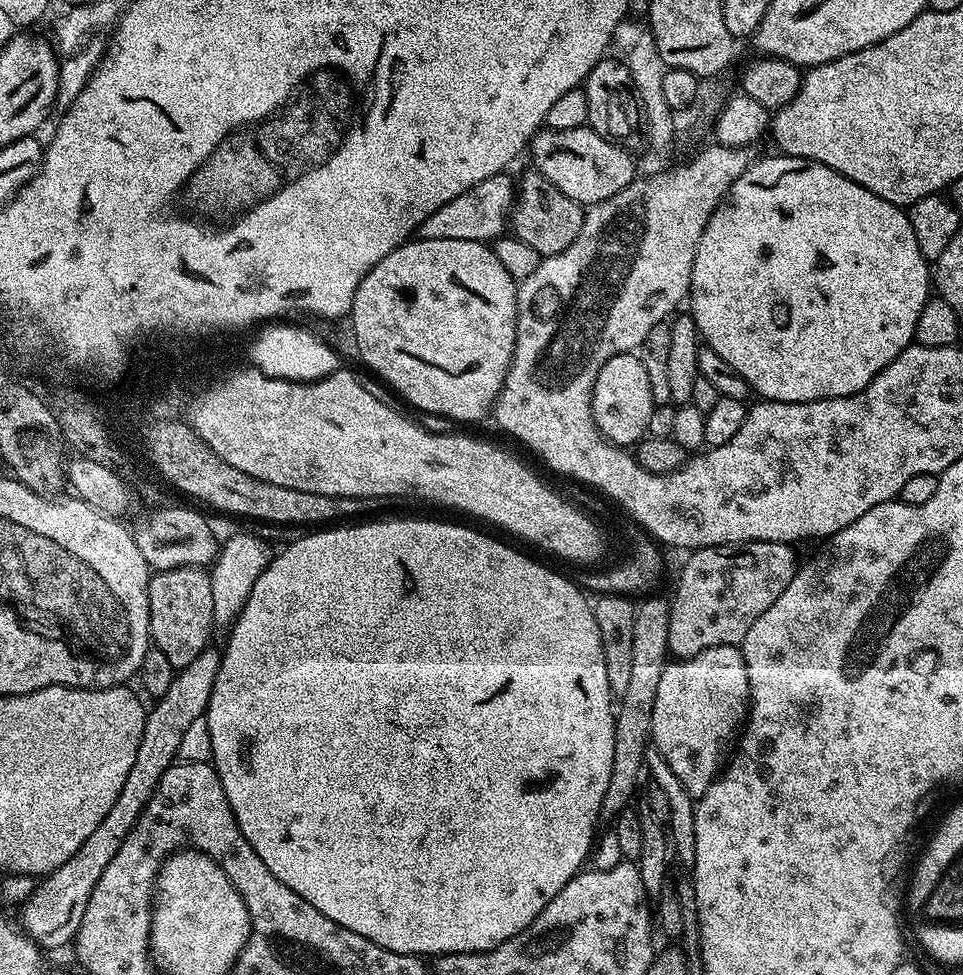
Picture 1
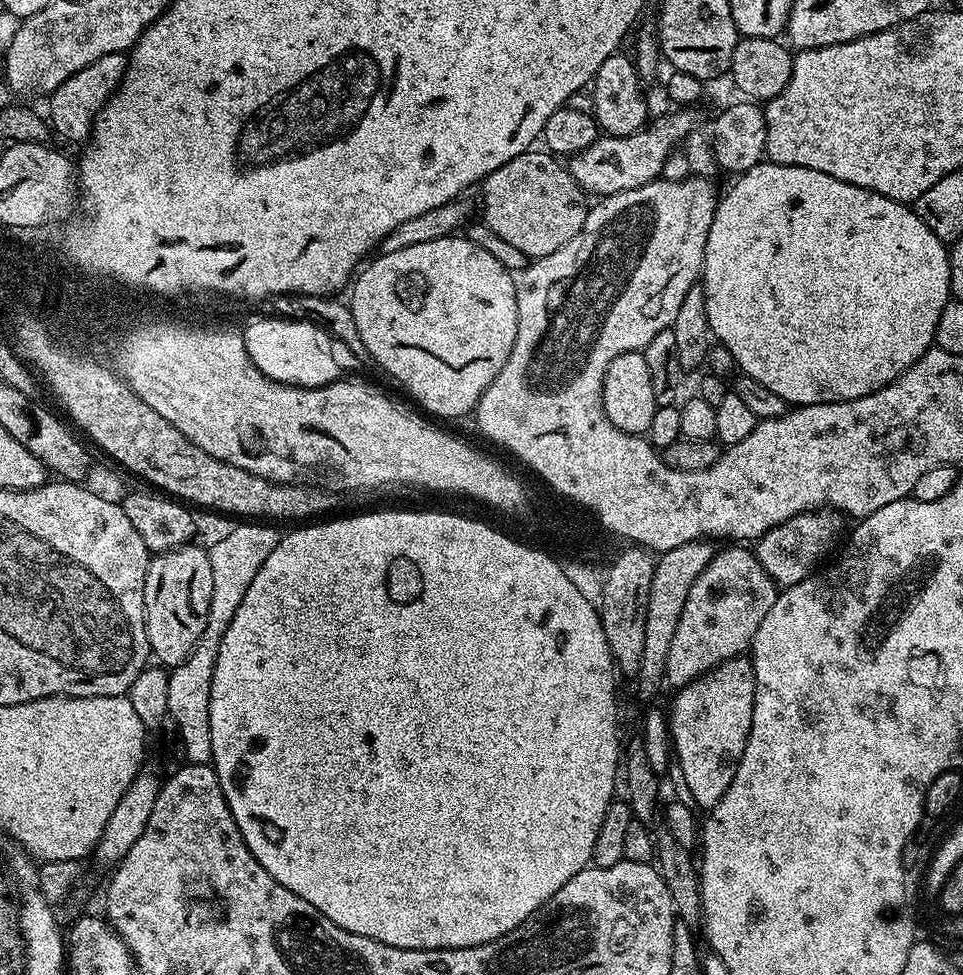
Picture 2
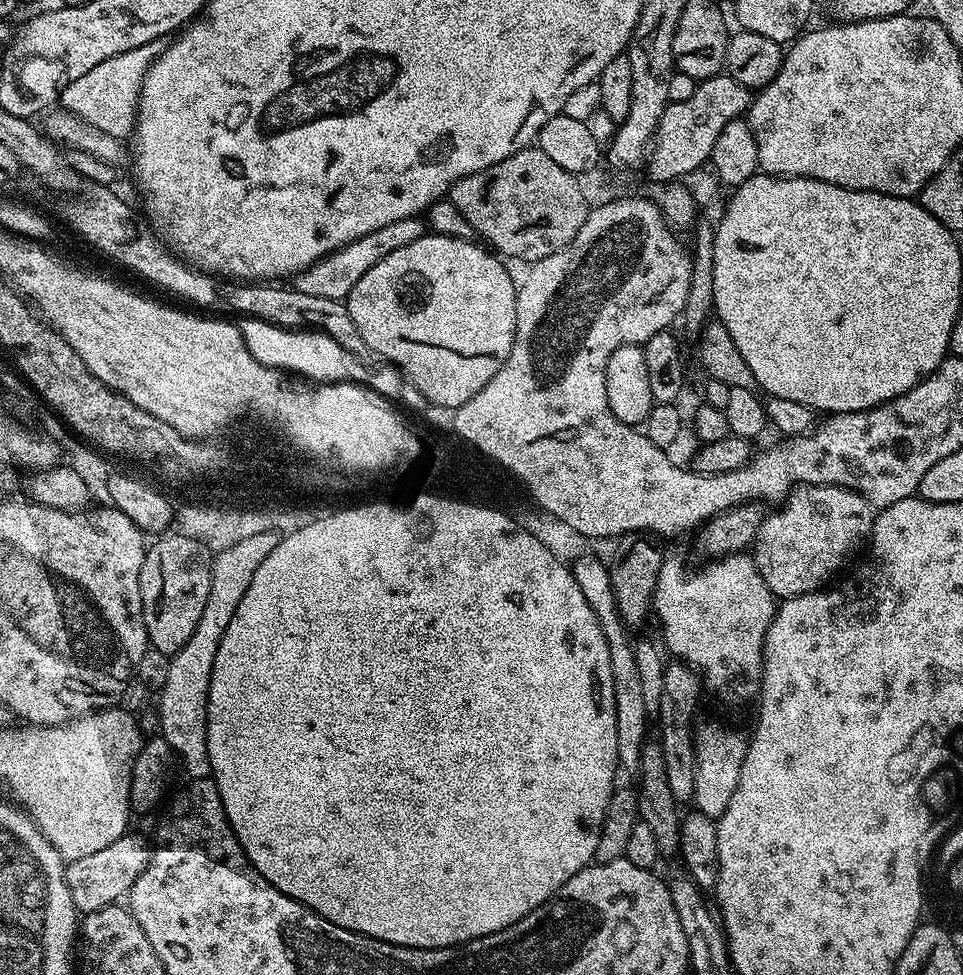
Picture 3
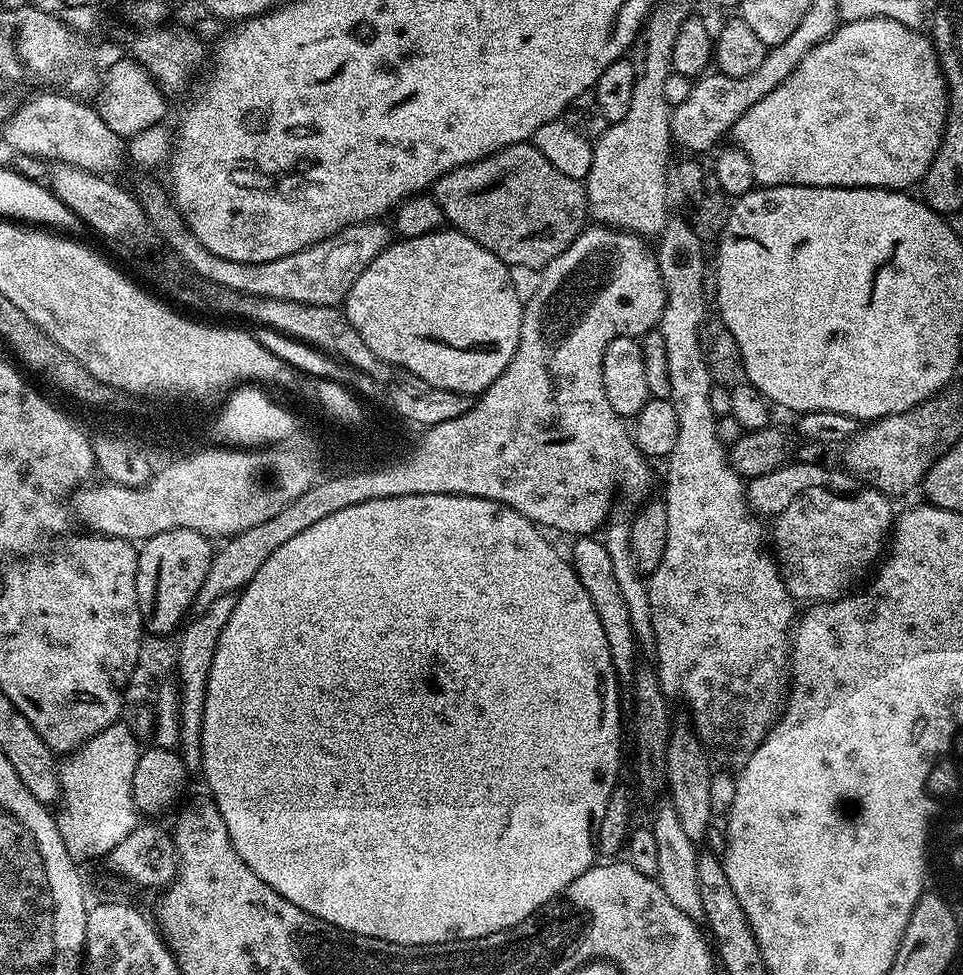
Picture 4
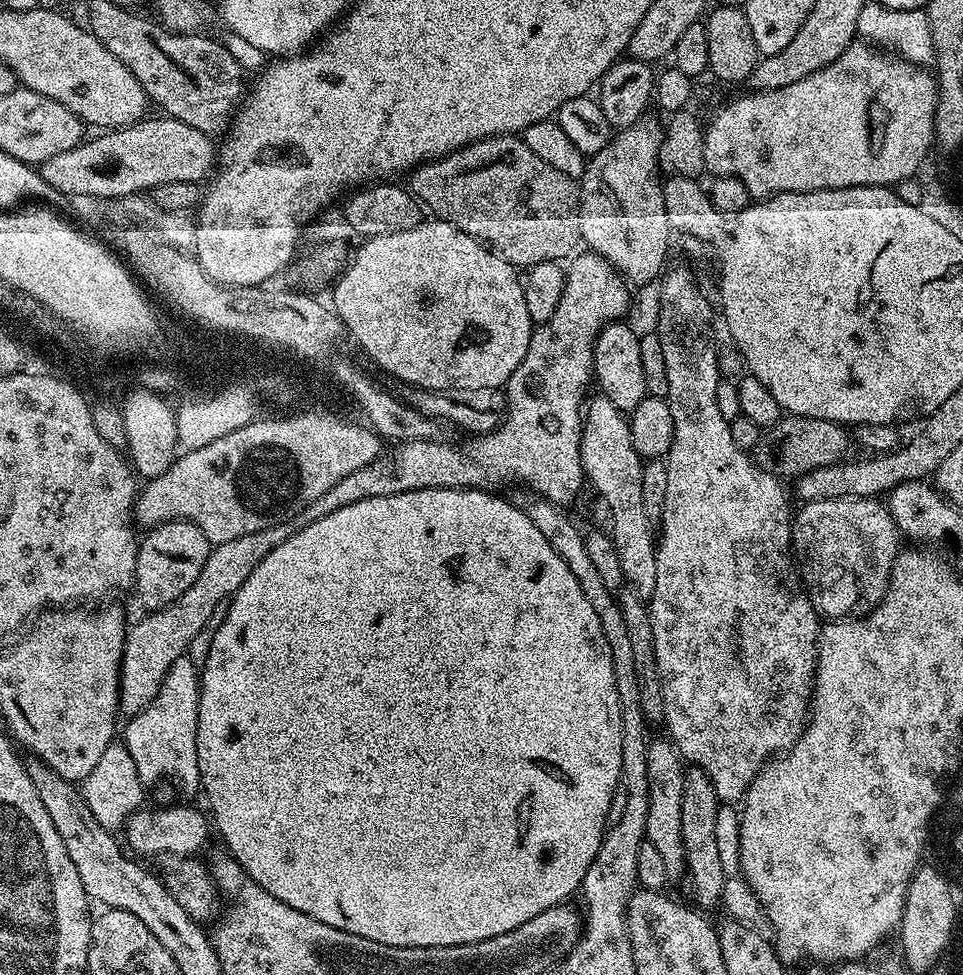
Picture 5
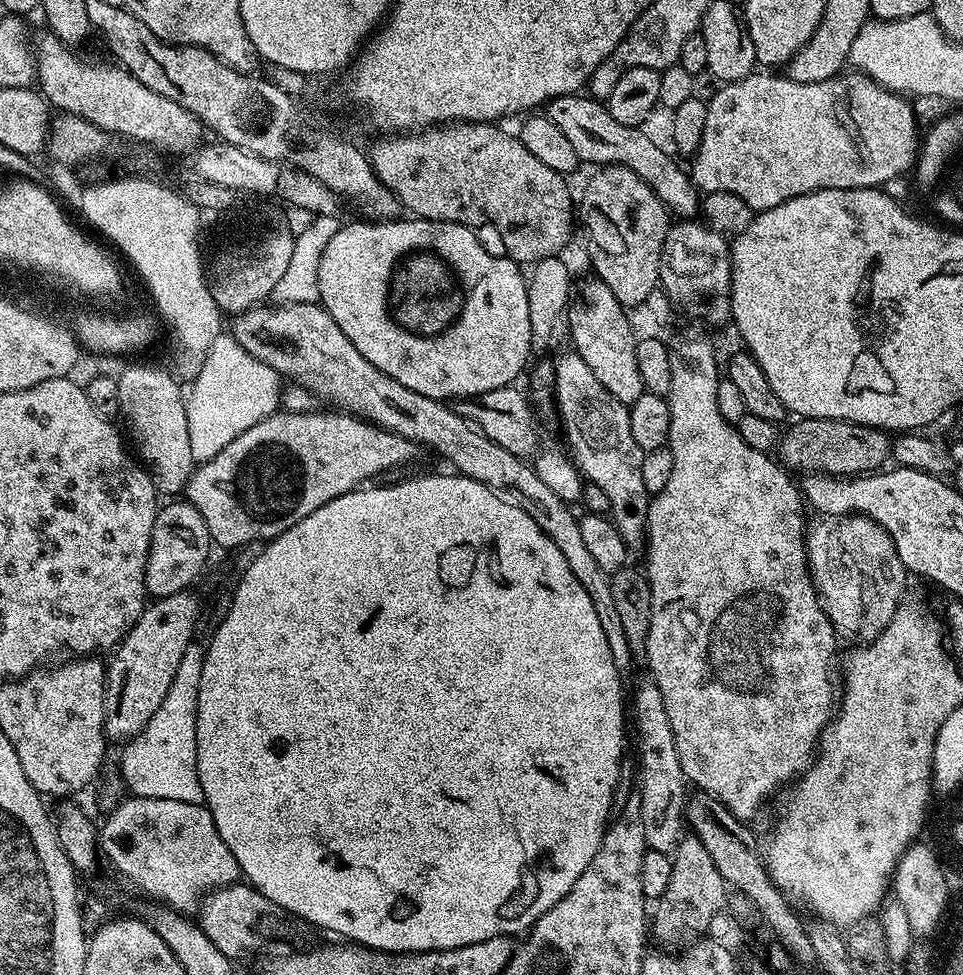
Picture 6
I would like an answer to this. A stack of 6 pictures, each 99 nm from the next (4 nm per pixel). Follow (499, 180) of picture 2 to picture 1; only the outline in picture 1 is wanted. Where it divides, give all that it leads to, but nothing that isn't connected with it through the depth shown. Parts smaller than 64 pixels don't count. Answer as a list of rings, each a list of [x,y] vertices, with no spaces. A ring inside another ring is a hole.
[[[529,170],[518,180],[516,202],[510,217],[510,232],[522,242],[534,246],[540,257],[553,256],[566,250],[566,246],[570,246],[570,242],[578,238],[584,213],[582,205],[574,202],[574,198],[566,198],[566,194],[562,194],[562,190],[554,186],[554,182],[547,180],[540,172]]]

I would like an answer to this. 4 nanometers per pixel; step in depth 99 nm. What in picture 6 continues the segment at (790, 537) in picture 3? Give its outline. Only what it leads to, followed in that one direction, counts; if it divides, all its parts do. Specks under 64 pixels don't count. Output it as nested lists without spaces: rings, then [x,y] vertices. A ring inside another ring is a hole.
[[[848,513],[842,516],[821,515],[816,519],[818,520],[813,525],[811,523],[807,529],[805,544],[809,572],[812,575],[820,605],[837,631],[856,634],[866,627],[865,639],[872,640],[889,625],[903,603],[902,596],[906,588],[906,578],[908,578],[907,569],[898,558],[897,548],[889,532],[869,516]]]

